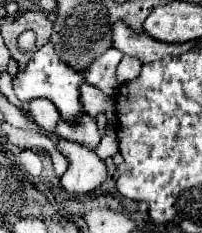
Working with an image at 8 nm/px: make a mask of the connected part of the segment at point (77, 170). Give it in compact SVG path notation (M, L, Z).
M60 139L62 151L68 155L68 171L62 175L60 185L68 193L86 195L106 181L106 163L88 147Z

